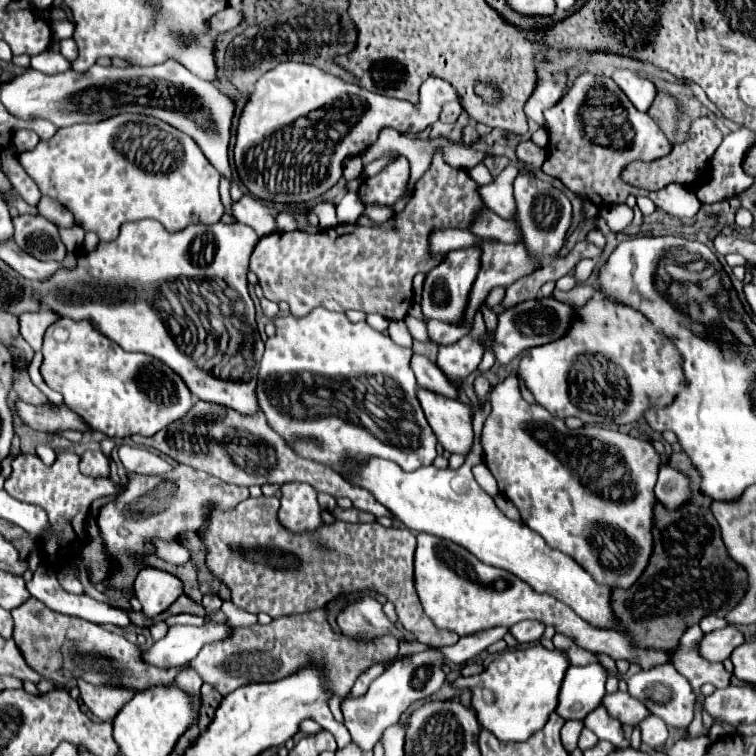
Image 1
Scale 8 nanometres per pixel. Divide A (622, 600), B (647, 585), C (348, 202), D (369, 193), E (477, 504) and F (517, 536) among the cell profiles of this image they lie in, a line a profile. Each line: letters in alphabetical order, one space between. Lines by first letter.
A B
C
D
E F

